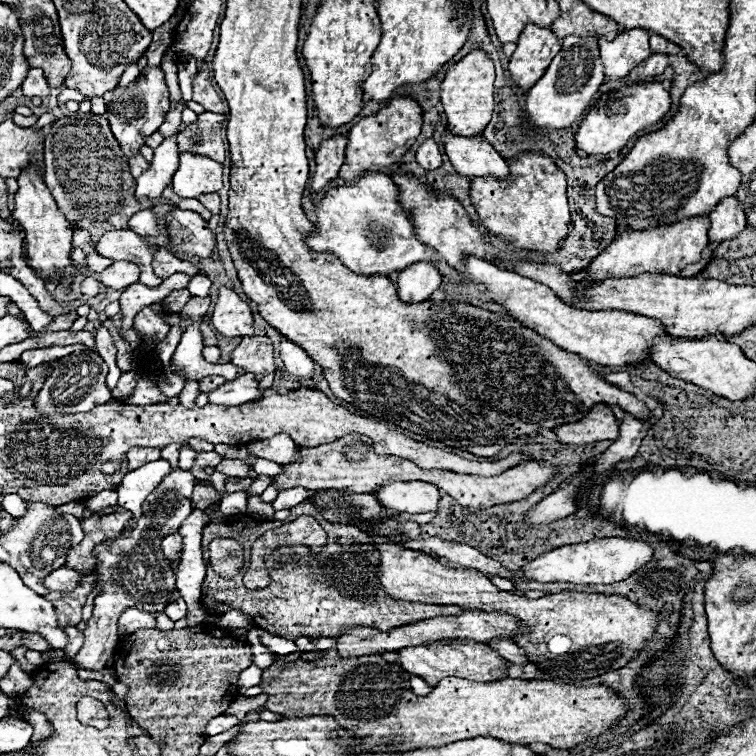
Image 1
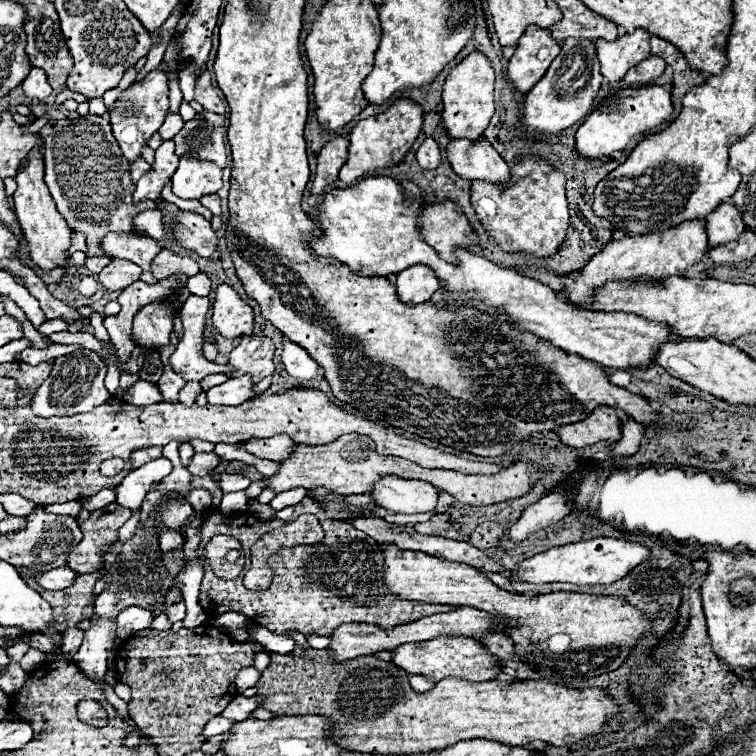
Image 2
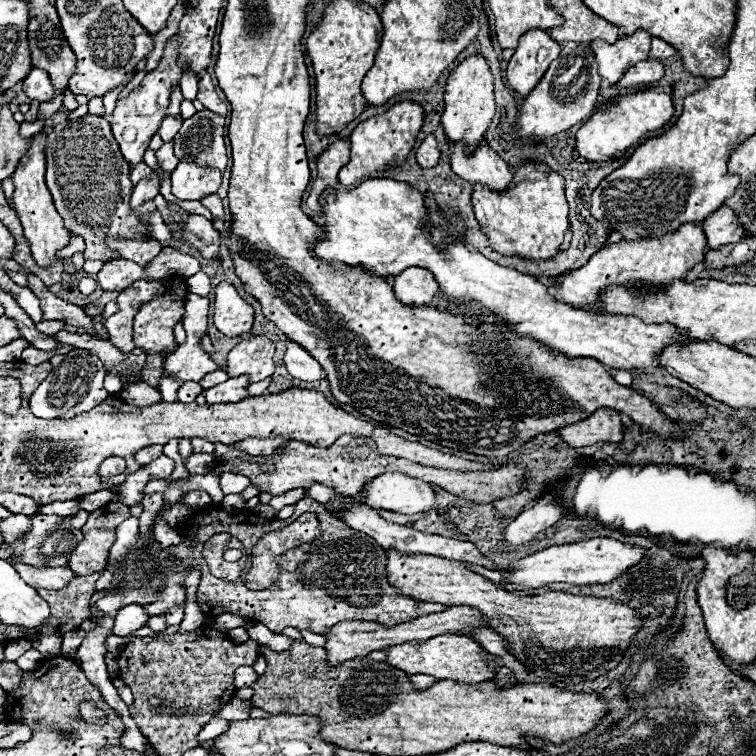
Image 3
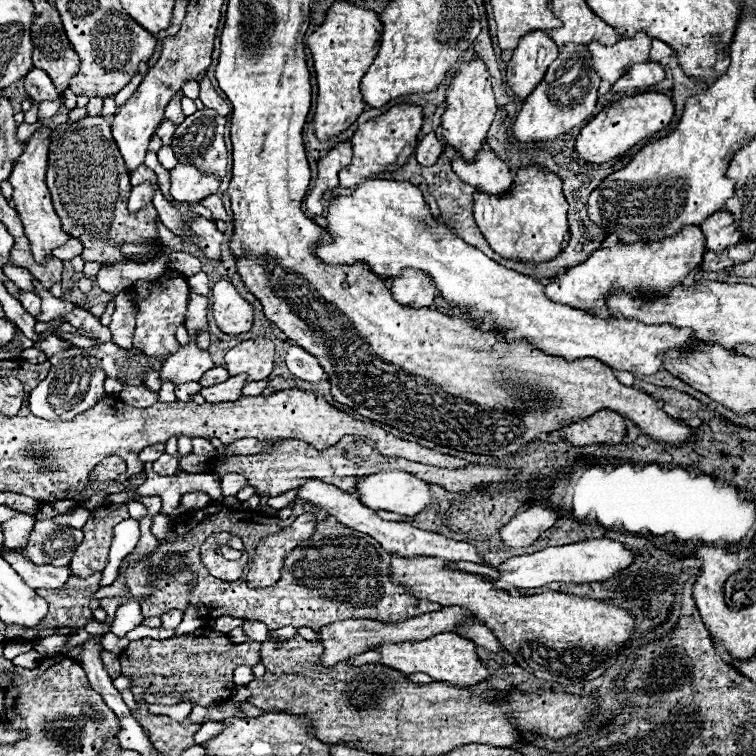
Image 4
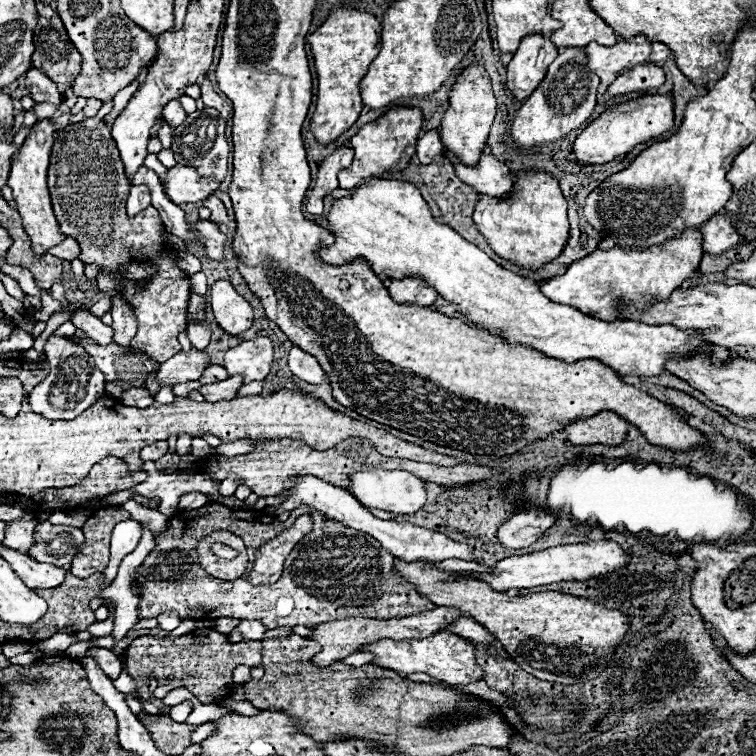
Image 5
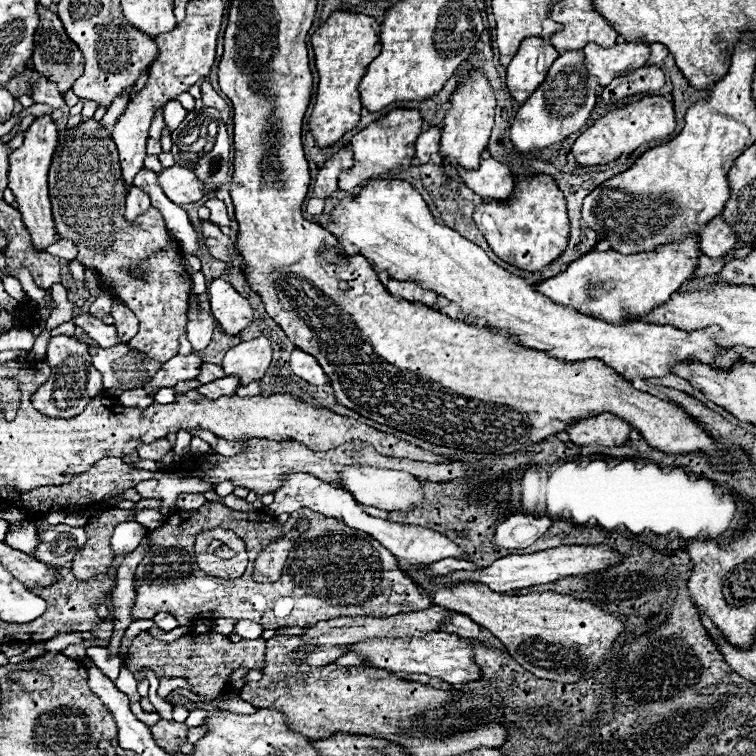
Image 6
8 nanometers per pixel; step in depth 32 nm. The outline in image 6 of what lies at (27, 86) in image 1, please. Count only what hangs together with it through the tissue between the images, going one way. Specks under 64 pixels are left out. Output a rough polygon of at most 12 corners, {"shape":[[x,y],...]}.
{"shape":[[32,70],[28,84],[34,102],[62,108],[58,86]]}

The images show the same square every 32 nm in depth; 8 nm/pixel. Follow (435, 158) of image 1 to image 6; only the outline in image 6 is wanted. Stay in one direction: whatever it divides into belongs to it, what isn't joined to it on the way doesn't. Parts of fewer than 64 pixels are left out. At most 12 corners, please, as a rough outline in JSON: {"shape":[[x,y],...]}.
{"shape":[[440,128],[422,132],[416,158],[428,164],[440,152]]}

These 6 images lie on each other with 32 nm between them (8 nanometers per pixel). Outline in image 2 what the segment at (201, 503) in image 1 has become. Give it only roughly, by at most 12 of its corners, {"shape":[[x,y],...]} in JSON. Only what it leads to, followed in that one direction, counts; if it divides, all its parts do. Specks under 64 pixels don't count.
{"shape":[[194,488],[186,500],[194,510],[212,506],[212,494],[204,488]]}

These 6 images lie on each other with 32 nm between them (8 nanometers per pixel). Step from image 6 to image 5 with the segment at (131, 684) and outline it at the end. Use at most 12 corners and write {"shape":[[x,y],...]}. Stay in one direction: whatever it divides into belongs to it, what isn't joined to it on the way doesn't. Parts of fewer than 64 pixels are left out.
{"shape":[[129,674],[113,681],[115,688],[136,697],[136,683]]}

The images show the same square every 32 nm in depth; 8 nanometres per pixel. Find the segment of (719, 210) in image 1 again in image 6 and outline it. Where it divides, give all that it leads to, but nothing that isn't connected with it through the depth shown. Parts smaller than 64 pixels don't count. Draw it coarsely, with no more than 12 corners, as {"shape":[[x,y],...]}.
{"shape":[[722,216],[700,232],[700,250],[710,258],[728,254],[736,234]]}

